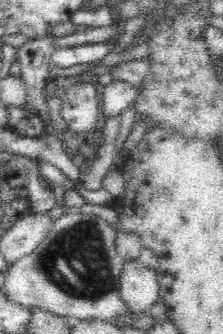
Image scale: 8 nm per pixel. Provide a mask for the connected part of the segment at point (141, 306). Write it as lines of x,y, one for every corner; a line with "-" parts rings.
138,258
125,262
120,276
120,293
125,304
137,315
148,312
160,298
154,269
145,267

